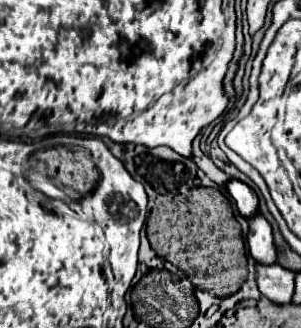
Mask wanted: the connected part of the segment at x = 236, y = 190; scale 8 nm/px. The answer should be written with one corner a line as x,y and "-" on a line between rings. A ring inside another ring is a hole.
232,179
232,181
228,181
228,193
236,201
236,207
242,217
250,219
258,213
258,195
248,185

